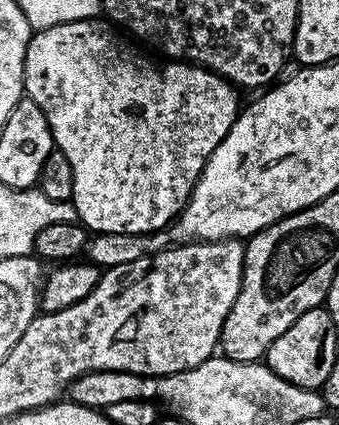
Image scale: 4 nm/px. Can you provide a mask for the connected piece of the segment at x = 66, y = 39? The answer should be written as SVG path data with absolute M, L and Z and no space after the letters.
M102 18L82 19L72 23L53 25L44 31L35 31L31 36L27 52L25 53L25 65L23 66L23 89L26 98L33 100L45 113L45 121L49 121L51 135L55 139L55 147L73 165L73 193L70 202L75 204L79 214L79 223L88 232L104 235L105 233L137 233L147 235L150 231L161 231L168 223L174 220L175 216L182 211L195 188L199 174L203 171L204 165L209 161L213 149L221 145L225 133L233 125L241 110L239 103L240 92L236 90L227 80L220 75L214 75L203 67L197 67L194 63L182 61L159 61L154 63L143 55L138 55L129 44L126 38L118 39L116 28L110 22Z

